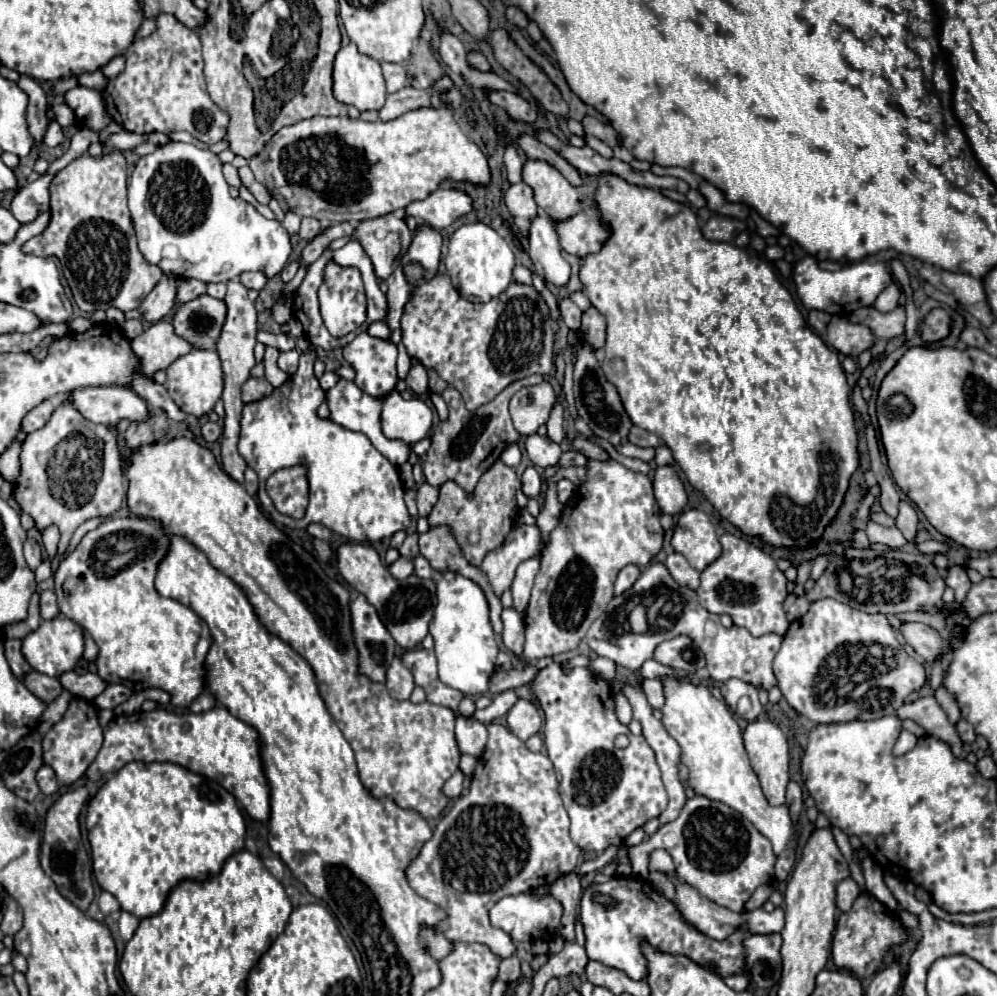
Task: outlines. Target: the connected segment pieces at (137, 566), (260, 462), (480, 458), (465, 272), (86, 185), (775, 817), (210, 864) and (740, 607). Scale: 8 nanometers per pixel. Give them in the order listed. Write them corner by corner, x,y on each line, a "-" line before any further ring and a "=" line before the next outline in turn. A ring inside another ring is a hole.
127,516
107,518
99,528
87,532
75,552
59,564
55,572
55,594
59,598
61,612
83,626
99,646
95,660
97,674
107,684
125,684
129,688
159,688
171,696
173,708
189,708
207,690
205,658
213,644
213,636
207,624
187,606
163,598
155,588
157,568
169,552
171,534
157,522
=
313,352
301,354
299,370
283,386
275,388
263,402
245,404
243,408
239,454
259,474
257,498
261,508
283,526
305,528
311,522
319,522
359,544
371,544
399,530
407,530
411,516
403,502
403,484
397,468
373,448
365,434
345,430
317,416
317,406
325,400
325,392
313,376
315,360
317,356
-
295,464
305,464
309,476
311,500
301,520
279,514
265,492
265,480
273,472
=
533,374
531,378
523,378
519,382
513,382
507,386
501,394
497,394
489,404
479,406
477,410
469,412
461,400
461,394
455,388
447,388
441,396
449,406
449,418
439,422
439,426
433,432
431,448
427,450
427,456
423,460
423,474
425,480
431,486
443,486
447,480
457,482
467,494
473,494
479,478
493,466
493,462
501,456
501,452
509,446
519,442
521,434
513,428
511,416
509,416
509,400
515,392
519,392
525,386
541,384
543,376
=
475,222
455,230
455,234
449,240
445,266
453,286
459,290
463,298
471,298
471,300
477,298
481,302
489,302
509,286
511,272
515,266
515,254
509,242
499,232
495,232
491,226
483,222
=
83,154
69,162
63,170
55,174
51,180
49,192
51,192
51,224
49,228
31,238
23,244
25,254
35,256
57,256
63,268
63,274
69,282
69,288
73,292
73,298
77,306
83,312
93,310
107,310
107,308
119,308
123,312
135,310
143,298
159,284
163,272
157,266
147,264
143,254
137,248
135,230
131,224
129,208
127,208
127,180
125,174
127,164
123,154
105,154
99,158
93,158
89,154
=
663,678
663,684
665,706
661,710
661,722
669,736
681,746
681,762
689,768
689,786
695,794
723,802
737,810
765,838
769,838
777,856
775,878
787,880
795,864
795,842
799,838
799,828
793,822
787,804
771,806
763,796
759,778
749,764
737,718
723,700
715,700
711,696
705,684
693,686
689,678
=
169,762
125,764
89,802
85,826
89,832
93,874
97,884
117,898
121,910
135,914
137,918
157,914
163,908
171,888
183,878
207,878
207,874
215,874
215,870
219,870
231,854
243,848
245,840
245,820
235,798
219,782
=
723,534
719,540
723,554
701,572
701,586
697,590
699,604
713,614
729,614
733,624
747,628
755,636
769,632
783,636
789,626
783,610
783,602
787,598
787,578
777,568
775,560
751,542
733,534

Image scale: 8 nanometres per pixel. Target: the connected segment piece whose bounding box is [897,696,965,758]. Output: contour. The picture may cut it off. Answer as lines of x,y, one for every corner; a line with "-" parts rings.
933,696
919,698
913,704
903,704
897,710
897,716
901,720
905,720
905,718
915,720
919,726
923,726
927,730
929,736
949,744
957,758
965,758
963,742
957,734
957,728
947,720
947,714
943,712
943,708
937,704
937,700

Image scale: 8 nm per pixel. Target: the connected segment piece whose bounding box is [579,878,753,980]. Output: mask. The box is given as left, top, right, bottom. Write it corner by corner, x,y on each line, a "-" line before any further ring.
611,878
605,884
587,888
581,898
579,914
585,928
585,950
589,960
597,960
605,966
617,968
625,972
631,980
643,980
647,976
647,958
641,952
643,942
659,952
687,956
699,966
713,968
721,978
745,972
747,952
743,942
753,936
747,928
739,926
725,940
713,940
687,924
685,918
679,914
677,906
665,896
657,894
645,880

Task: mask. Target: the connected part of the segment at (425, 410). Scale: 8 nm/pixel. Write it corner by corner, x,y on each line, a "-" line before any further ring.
391,392
383,400
381,424
383,424
383,434
391,440
401,440
407,446
413,446
415,442
427,438
431,422
433,422
433,412
419,398
403,400
399,392

